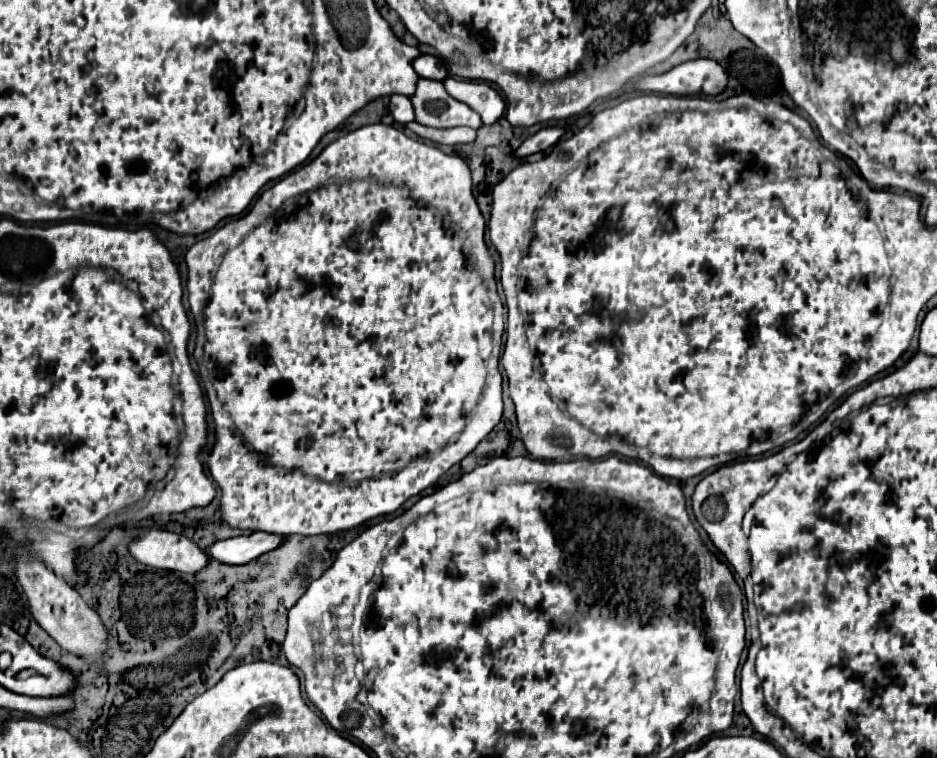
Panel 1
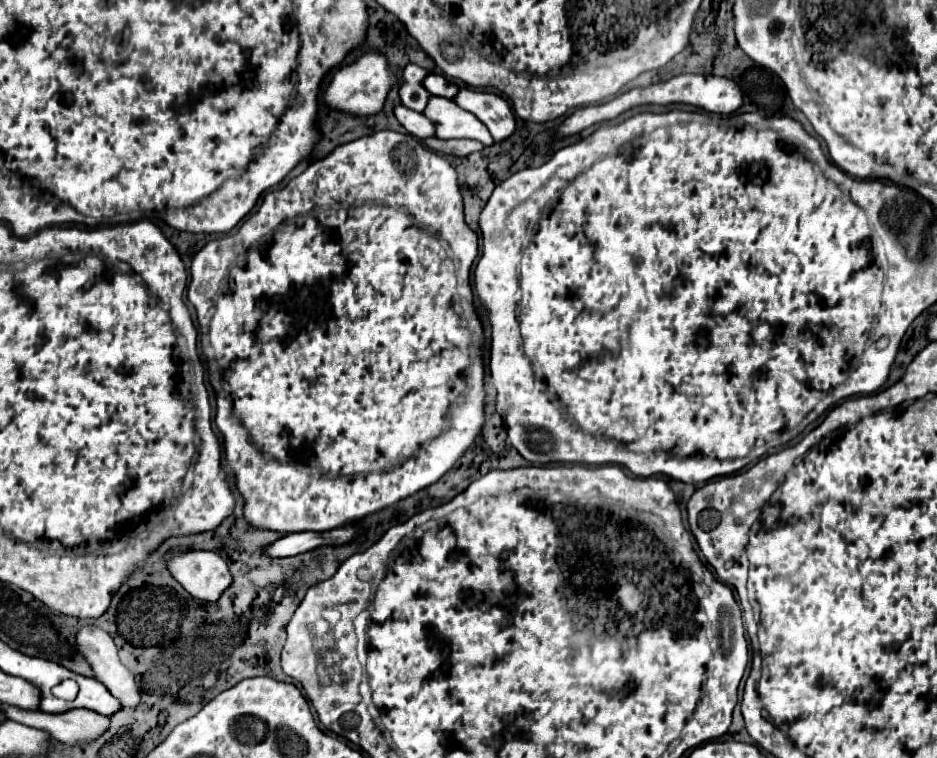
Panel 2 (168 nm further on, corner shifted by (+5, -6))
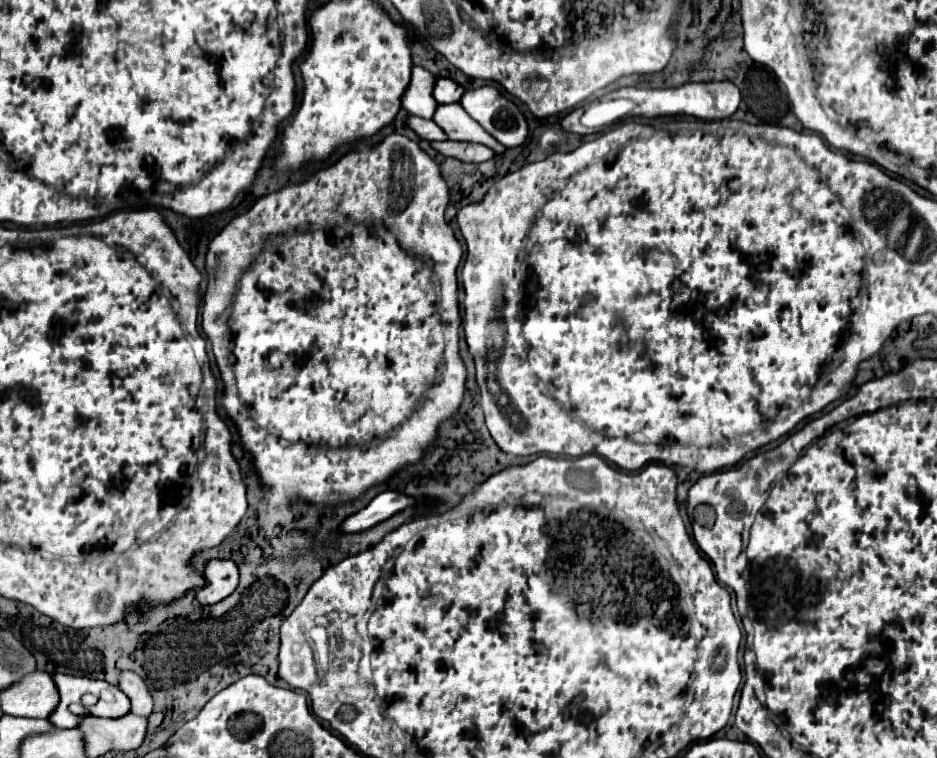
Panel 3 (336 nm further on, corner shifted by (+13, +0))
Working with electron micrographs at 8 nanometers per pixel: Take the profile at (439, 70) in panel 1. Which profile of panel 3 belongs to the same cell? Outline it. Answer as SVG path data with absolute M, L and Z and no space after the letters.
M437 78L437 86L433 90L433 96L439 104L455 104L461 100L461 94L465 94L465 88L451 78Z

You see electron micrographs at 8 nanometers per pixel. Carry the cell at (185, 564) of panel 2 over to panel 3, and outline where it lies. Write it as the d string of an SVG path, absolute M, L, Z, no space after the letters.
M211 560L205 568L205 580L207 584L197 590L197 600L201 604L217 604L239 586L239 568L233 560Z

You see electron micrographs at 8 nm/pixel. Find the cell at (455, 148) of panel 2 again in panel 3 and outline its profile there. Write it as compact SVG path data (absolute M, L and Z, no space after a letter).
M431 142L431 146L449 158L457 158L461 162L487 162L495 156L495 152L483 144L469 144L469 142Z

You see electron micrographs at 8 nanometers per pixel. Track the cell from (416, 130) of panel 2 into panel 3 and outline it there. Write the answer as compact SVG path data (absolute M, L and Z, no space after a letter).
M411 116L409 118L409 126L425 140L433 142L433 140L447 140L447 134L433 122L433 120L425 120L425 118L417 118L417 116Z

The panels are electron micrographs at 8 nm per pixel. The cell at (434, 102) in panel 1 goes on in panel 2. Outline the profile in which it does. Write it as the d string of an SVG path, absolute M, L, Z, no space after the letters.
M431 96L423 112L435 124L435 136L439 138L473 138L483 144L493 144L493 138L485 124L467 110L459 108L453 100Z

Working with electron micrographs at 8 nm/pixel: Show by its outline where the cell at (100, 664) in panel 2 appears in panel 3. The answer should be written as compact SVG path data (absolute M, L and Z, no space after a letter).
M123 672L119 680L119 688L131 700L131 712L137 716L151 716L153 712L153 696L147 684L135 672Z

